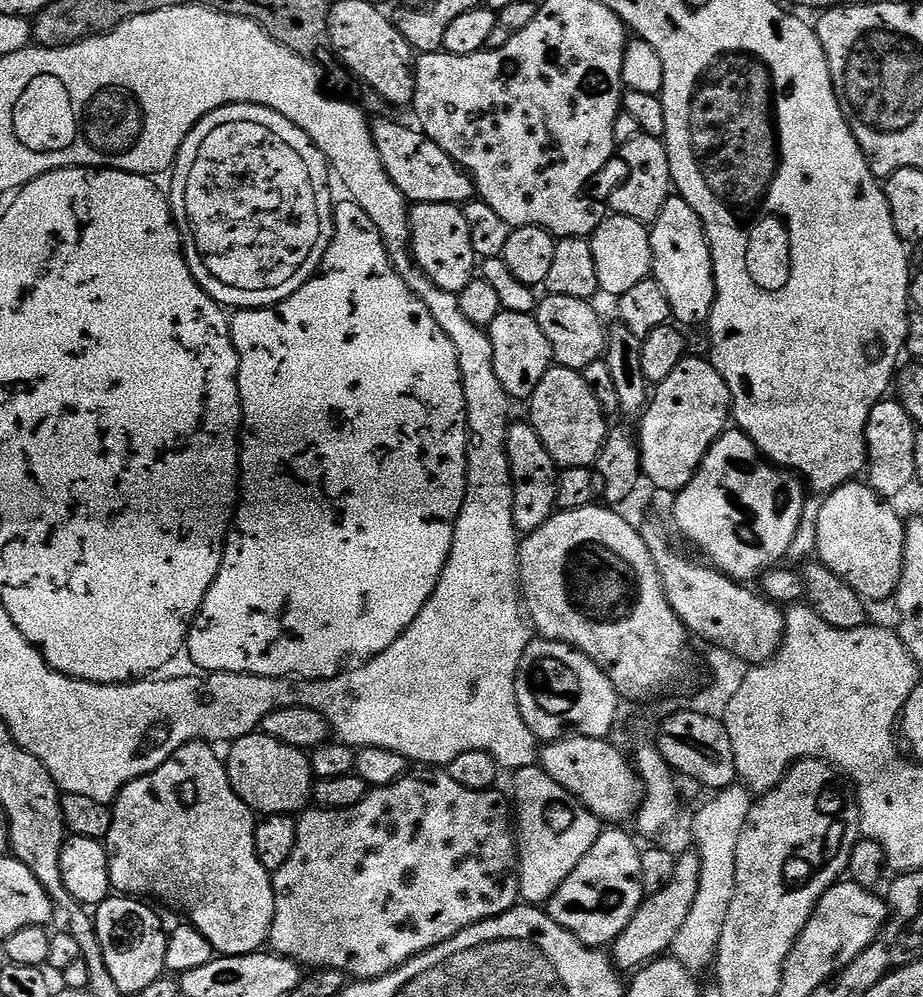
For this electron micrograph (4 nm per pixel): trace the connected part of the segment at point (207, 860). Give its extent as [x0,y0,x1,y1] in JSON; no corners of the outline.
[106,742,274,957]

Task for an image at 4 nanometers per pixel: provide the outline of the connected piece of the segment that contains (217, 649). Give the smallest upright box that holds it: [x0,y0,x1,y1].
[186,216,468,682]

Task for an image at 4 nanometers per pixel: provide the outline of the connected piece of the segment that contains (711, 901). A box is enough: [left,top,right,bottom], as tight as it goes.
[670,786,754,974]

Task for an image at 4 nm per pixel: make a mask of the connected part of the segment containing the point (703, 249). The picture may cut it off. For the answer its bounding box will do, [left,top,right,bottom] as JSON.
[648,195,716,325]

